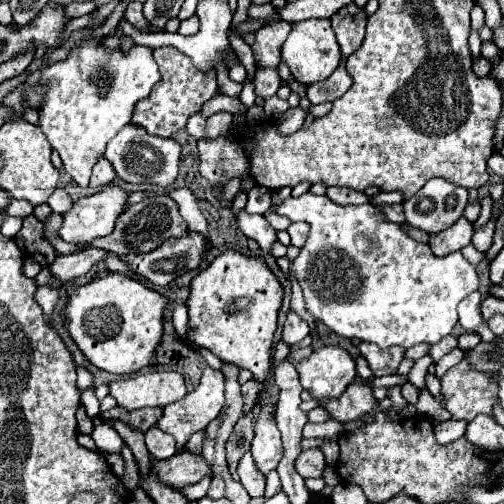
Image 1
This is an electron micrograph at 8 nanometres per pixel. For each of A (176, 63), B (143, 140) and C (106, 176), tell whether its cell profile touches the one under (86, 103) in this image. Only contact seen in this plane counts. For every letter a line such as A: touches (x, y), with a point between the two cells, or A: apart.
A: touches (151, 88)
B: touches (113, 136)
C: touches (91, 169)

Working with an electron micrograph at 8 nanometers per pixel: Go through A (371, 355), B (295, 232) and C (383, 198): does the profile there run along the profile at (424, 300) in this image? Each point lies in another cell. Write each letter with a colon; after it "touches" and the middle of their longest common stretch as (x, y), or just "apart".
A: touches (383, 348)
B: touches (309, 229)
C: touches (373, 204)

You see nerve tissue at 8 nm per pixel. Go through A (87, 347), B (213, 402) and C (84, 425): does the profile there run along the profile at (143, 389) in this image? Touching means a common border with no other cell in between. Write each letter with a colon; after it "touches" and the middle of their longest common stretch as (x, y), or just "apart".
A: touches (133, 374)
B: touches (175, 401)
C: apart

